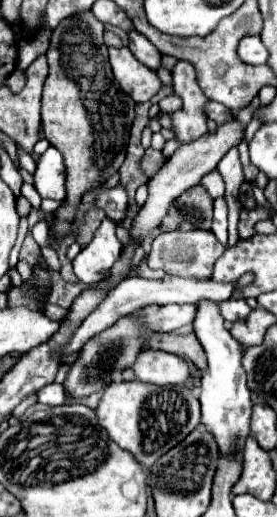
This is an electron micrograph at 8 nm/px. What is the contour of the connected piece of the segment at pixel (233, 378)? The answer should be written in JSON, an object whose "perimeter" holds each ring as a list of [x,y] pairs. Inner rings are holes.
{"perimeter":[[[201,301],[197,317],[193,321],[195,335],[201,341],[207,353],[207,369],[203,371],[199,403],[201,403],[201,425],[215,437],[219,449],[231,455],[241,463],[241,453],[245,445],[245,437],[249,435],[249,419],[251,419],[251,391],[247,387],[245,369],[241,365],[243,353],[239,343],[231,337],[231,333],[223,327],[223,317],[215,301]]]}

